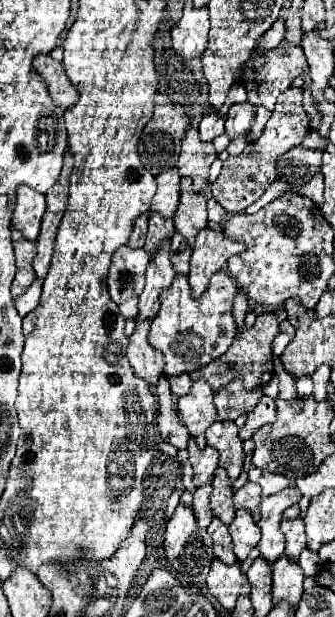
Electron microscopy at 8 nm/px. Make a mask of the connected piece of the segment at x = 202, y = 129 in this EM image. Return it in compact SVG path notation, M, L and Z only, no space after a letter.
M213 108L211 112L207 112L199 124L199 134L201 140L211 142L215 136L225 132L225 116L219 116L219 112Z

